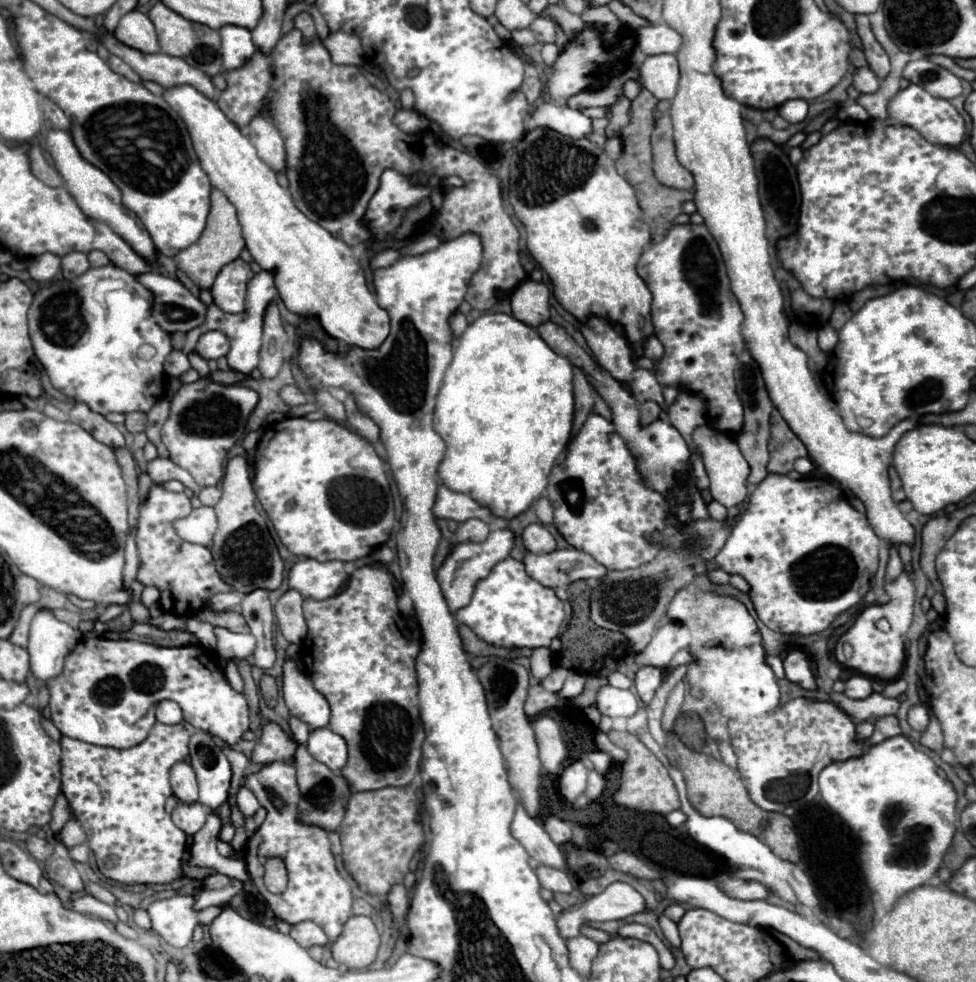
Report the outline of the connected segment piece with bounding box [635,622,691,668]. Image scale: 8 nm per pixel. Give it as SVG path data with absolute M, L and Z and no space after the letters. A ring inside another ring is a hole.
M667 622L657 630L647 648L635 656L639 666L665 668L673 654L691 644L691 630L681 622Z

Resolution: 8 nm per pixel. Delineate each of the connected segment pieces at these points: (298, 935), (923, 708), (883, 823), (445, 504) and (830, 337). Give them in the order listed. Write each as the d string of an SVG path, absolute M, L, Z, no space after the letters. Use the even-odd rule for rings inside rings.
M301 922L301 924L295 924L291 928L291 938L301 944L303 948L311 948L311 946L323 946L327 944L327 936L325 932L321 932L321 928L313 922Z
M917 702L909 708L909 714L907 714L907 720L909 720L909 726L917 732L923 732L929 724L929 708L927 708L927 702Z
M903 736L883 740L859 758L827 766L819 776L819 788L823 800L837 816L841 816L851 832L861 832L861 870L873 900L873 924L877 924L877 920L891 908L897 896L927 884L937 874L955 834L957 792L947 778L939 776L935 762Z
M439 486L437 498L433 504L433 516L435 518L445 518L445 520L455 520L455 522L465 522L469 518L479 518L485 522L493 520L493 514L479 506L471 496L453 492L445 486Z
M825 324L825 326L819 328L819 348L823 352L831 352L837 346L837 340L839 340L837 332L829 324Z

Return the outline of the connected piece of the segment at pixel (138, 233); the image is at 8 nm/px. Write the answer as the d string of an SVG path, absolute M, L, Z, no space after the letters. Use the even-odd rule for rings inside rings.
M51 130L47 134L47 152L51 154L51 158L55 162L55 168L59 170L59 174L65 180L67 192L77 200L79 208L89 218L109 224L143 260L147 260L149 264L155 264L157 262L157 250L155 250L155 244L151 242L145 226L141 224L141 220L133 212L123 208L121 190L111 182L111 178L105 172L101 172L99 168L95 168L93 164L89 164L81 156L81 152L77 150L77 146L75 146L75 142L71 138L71 132L69 130Z

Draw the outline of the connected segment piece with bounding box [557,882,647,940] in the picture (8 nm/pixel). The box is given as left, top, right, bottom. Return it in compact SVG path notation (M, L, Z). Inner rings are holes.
M625 882L609 884L601 894L587 898L583 904L577 904L565 910L557 918L561 938L573 938L579 934L579 928L589 922L603 920L623 920L627 916L647 910L645 898Z

